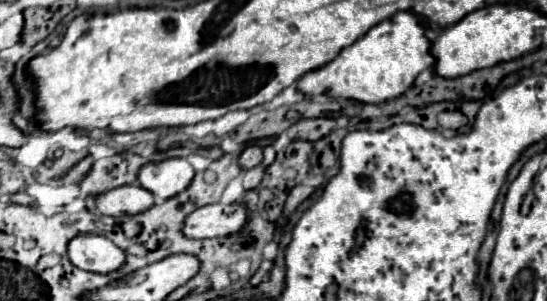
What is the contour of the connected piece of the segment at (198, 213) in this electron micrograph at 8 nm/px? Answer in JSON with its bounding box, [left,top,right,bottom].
[182,204,248,238]

